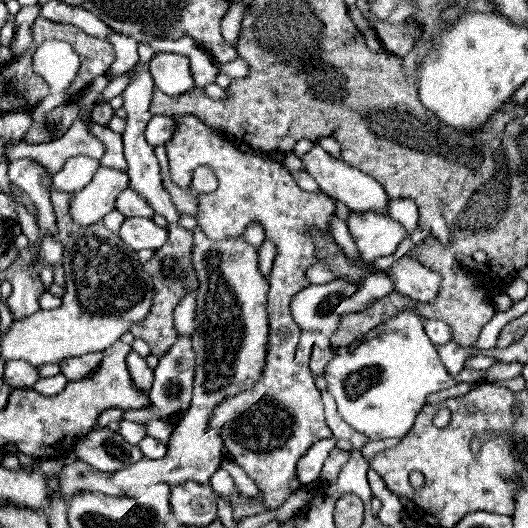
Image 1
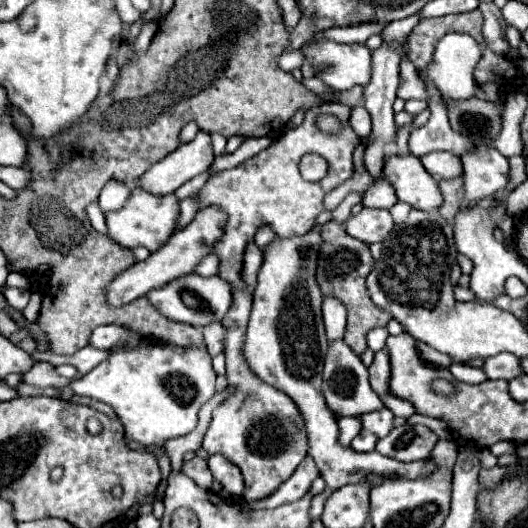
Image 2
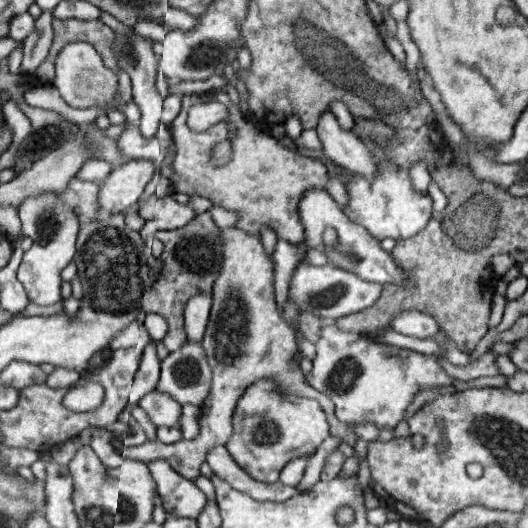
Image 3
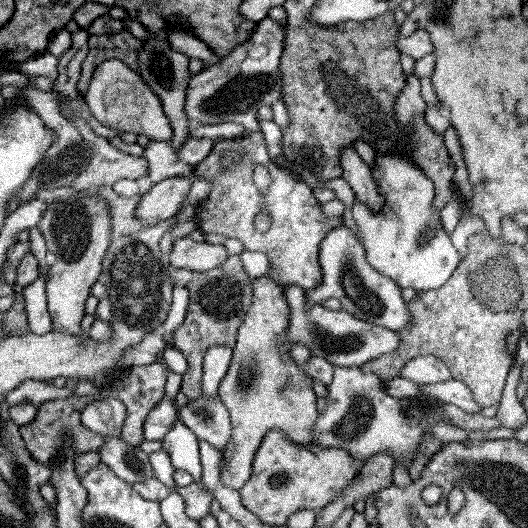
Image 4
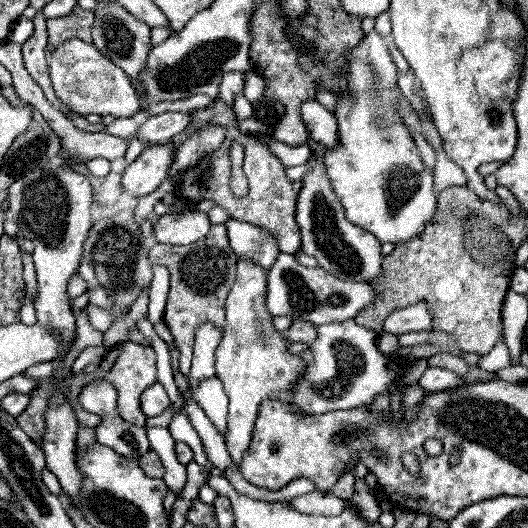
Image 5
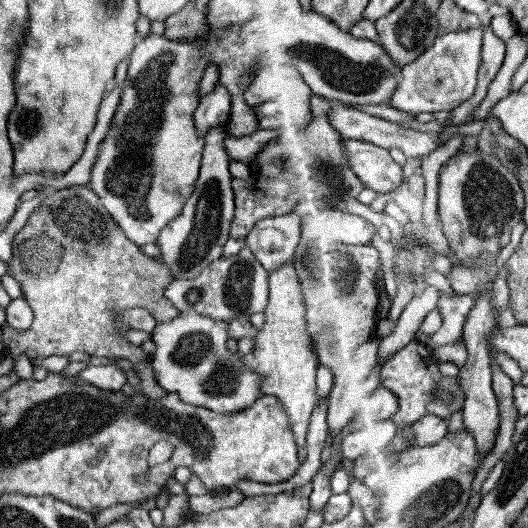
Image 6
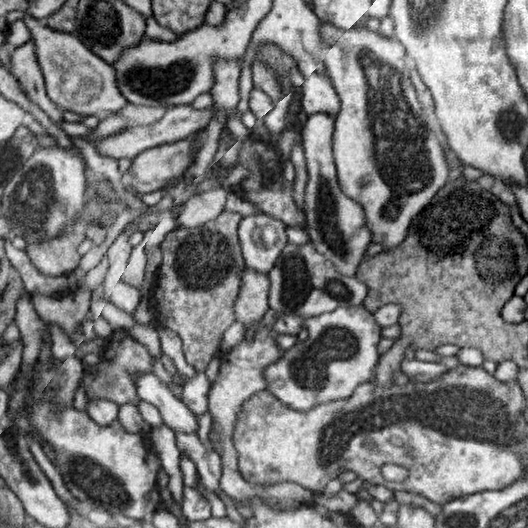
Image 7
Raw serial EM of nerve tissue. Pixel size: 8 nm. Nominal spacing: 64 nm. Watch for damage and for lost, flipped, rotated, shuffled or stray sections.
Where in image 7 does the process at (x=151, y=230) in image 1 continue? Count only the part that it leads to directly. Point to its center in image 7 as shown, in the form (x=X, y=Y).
(x=201, y=208)

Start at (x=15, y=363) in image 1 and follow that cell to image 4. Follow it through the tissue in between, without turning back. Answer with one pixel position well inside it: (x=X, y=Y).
(x=36, y=393)

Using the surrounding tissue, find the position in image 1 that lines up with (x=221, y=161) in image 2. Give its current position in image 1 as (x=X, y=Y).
(x=297, y=169)

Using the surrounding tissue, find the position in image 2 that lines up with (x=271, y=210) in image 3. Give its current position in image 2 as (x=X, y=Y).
(x=260, y=219)

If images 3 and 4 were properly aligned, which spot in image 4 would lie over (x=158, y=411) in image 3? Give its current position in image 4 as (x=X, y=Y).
(x=172, y=452)

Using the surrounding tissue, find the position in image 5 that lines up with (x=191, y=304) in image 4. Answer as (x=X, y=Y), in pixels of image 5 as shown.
(x=174, y=278)

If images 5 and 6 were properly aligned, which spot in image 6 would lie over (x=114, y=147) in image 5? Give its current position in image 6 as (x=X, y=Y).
(x=417, y=145)

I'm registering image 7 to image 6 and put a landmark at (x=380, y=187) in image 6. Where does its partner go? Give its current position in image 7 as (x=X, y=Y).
(x=141, y=192)

